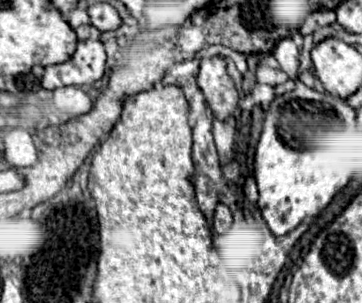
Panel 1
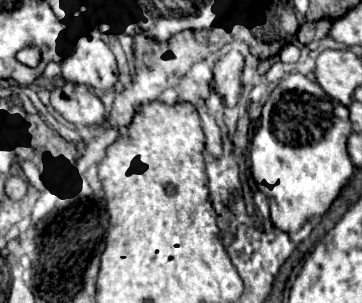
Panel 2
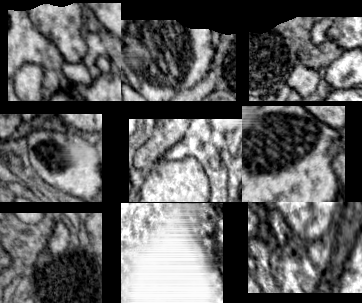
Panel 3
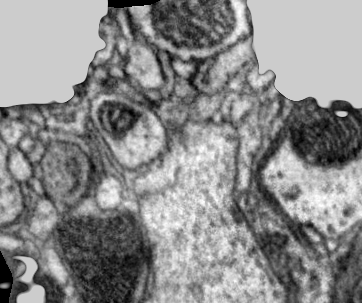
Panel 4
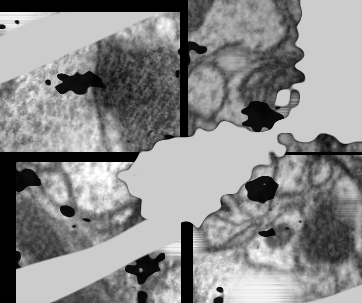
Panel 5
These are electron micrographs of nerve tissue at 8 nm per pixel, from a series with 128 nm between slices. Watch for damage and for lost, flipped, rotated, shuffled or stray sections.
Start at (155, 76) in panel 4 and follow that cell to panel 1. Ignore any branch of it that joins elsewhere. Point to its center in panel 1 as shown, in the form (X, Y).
(87, 67)

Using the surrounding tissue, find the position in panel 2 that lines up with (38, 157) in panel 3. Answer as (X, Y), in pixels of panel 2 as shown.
(59, 103)

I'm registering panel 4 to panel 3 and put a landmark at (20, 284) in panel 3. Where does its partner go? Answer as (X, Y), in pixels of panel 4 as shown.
(50, 247)

